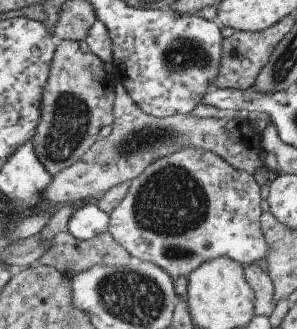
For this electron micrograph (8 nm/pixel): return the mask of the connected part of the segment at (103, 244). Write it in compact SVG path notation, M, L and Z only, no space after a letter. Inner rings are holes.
M62 231L51 239L49 249L45 249L43 257L38 260L39 265L46 265L57 268L66 277L72 278L77 273L83 273L92 265L127 266L133 261L132 255L122 245L119 245L111 234L101 233L99 236L80 240L75 239L69 232Z

